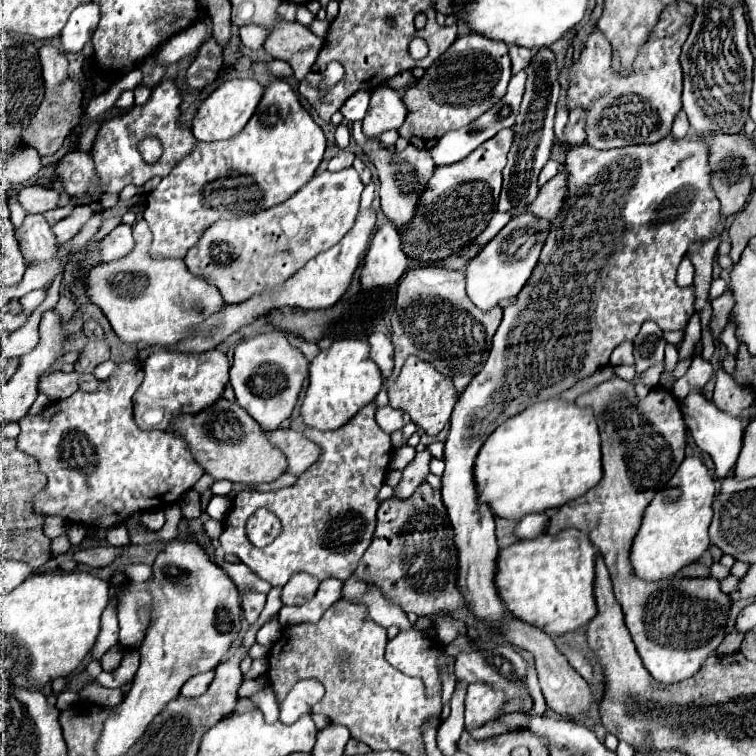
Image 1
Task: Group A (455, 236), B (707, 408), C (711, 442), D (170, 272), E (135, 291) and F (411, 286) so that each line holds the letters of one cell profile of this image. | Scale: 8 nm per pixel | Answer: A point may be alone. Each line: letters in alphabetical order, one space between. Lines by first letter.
A
B C
D E
F

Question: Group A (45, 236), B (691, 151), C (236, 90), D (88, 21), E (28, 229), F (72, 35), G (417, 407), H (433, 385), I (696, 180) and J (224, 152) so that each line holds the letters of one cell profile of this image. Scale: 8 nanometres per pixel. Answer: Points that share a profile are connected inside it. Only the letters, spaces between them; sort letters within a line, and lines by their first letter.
A E
B I
C
D F
G H
J

